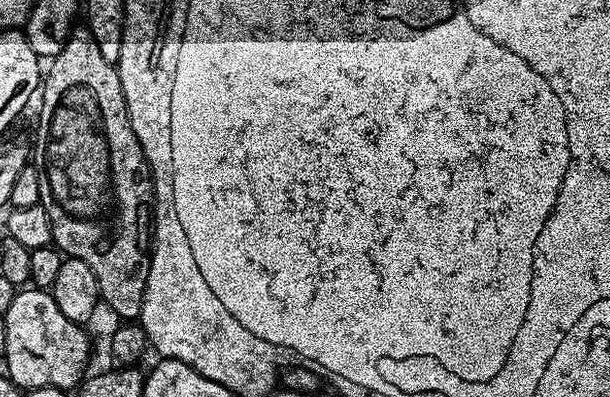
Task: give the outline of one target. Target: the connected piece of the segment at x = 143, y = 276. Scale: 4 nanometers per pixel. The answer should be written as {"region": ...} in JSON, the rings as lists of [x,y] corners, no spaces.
{"region":[[[85,28],[72,30],[67,38],[65,48],[61,48],[61,52],[57,52],[57,56],[53,60],[53,68],[50,69],[49,75],[42,79],[41,97],[38,99],[38,102],[39,131],[35,134],[35,146],[33,144],[33,164],[39,169],[39,179],[41,180],[41,196],[39,200],[45,208],[45,212],[49,212],[51,236],[54,245],[66,257],[85,260],[85,264],[89,264],[89,268],[93,268],[93,276],[97,276],[100,299],[105,303],[105,306],[108,306],[119,317],[119,320],[138,319],[143,313],[145,288],[147,287],[147,277],[151,267],[150,249],[153,245],[153,183],[151,181],[151,166],[147,163],[145,152],[131,127],[116,63],[105,60],[104,56],[101,56],[101,48],[97,48],[97,40],[93,40],[93,36]]]}

